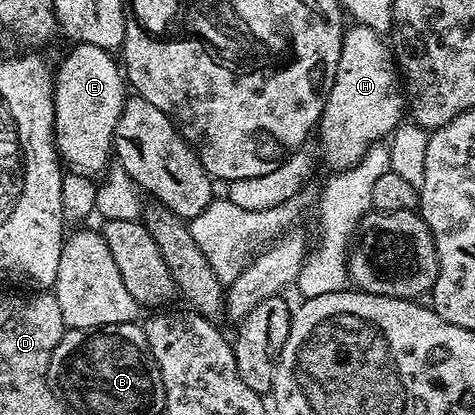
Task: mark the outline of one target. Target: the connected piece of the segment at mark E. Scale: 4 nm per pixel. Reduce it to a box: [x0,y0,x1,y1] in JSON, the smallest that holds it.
[54,43,126,177]

